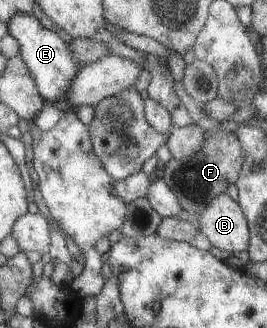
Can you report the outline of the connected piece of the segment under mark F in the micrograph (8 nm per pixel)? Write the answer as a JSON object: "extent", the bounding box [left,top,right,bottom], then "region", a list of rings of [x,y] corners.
{"extent":[162,124,244,215],"region":[[[214,124],[212,127],[204,128],[204,141],[198,151],[194,151],[184,161],[170,159],[168,163],[164,163],[162,171],[170,171],[166,179],[170,185],[168,189],[174,193],[180,209],[188,214],[200,215],[210,205],[210,201],[225,193],[230,185],[235,185],[241,169],[242,157],[244,153],[234,132],[231,132],[227,126]]]}

